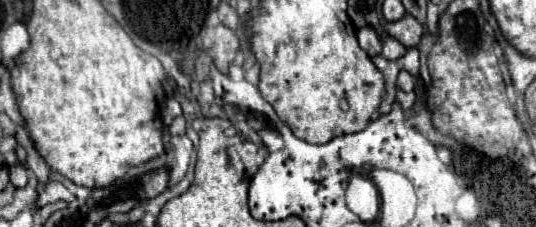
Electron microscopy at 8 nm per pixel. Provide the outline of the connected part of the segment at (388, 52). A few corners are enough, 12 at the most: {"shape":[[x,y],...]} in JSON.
{"shape":[[383,34],[381,56],[401,58],[407,48],[399,40]]}

